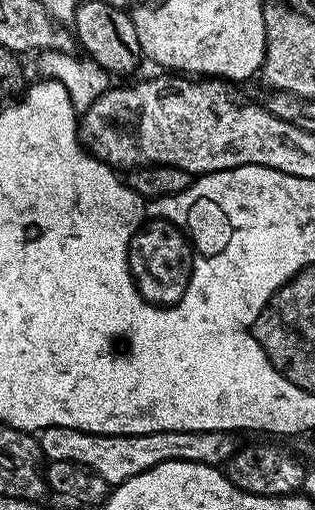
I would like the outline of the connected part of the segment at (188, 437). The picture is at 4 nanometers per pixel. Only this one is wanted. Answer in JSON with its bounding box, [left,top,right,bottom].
[39,426,239,486]

